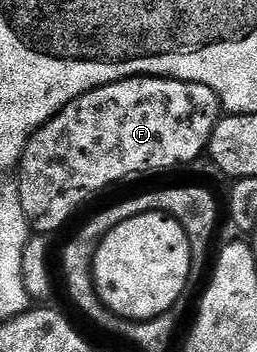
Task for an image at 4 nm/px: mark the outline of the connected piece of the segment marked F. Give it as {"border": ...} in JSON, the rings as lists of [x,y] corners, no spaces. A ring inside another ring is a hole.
{"border":[[[136,75],[99,85],[68,103],[29,138],[16,168],[16,202],[21,204],[30,228],[37,233],[57,231],[92,195],[112,183],[121,183],[144,171],[169,171],[180,163],[193,163],[209,149],[211,133],[221,119],[223,108],[215,89],[166,79],[159,75]]]}

